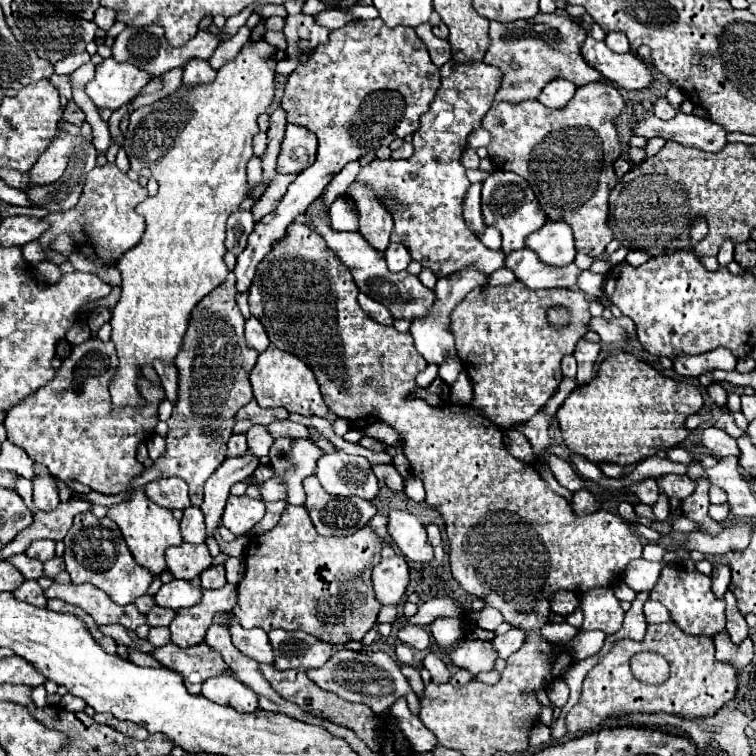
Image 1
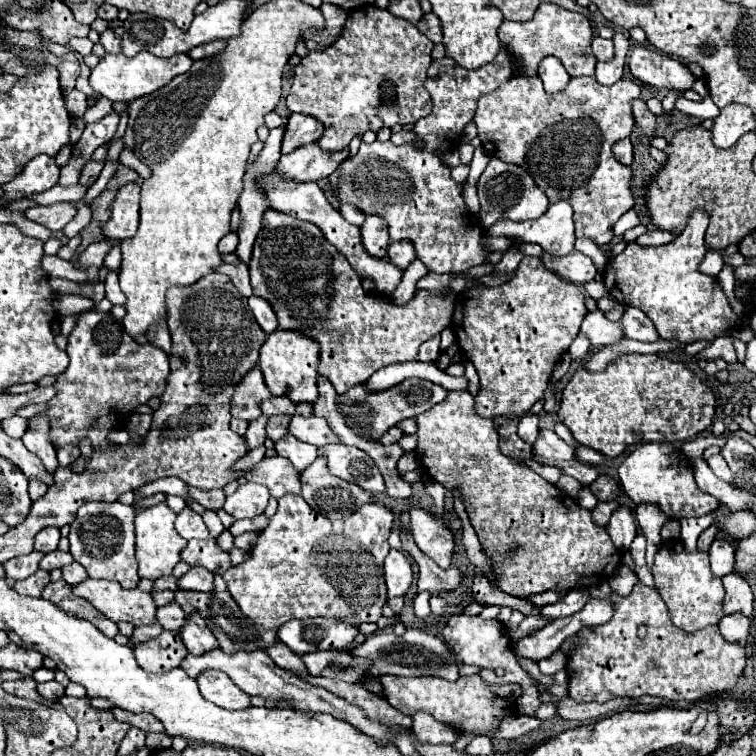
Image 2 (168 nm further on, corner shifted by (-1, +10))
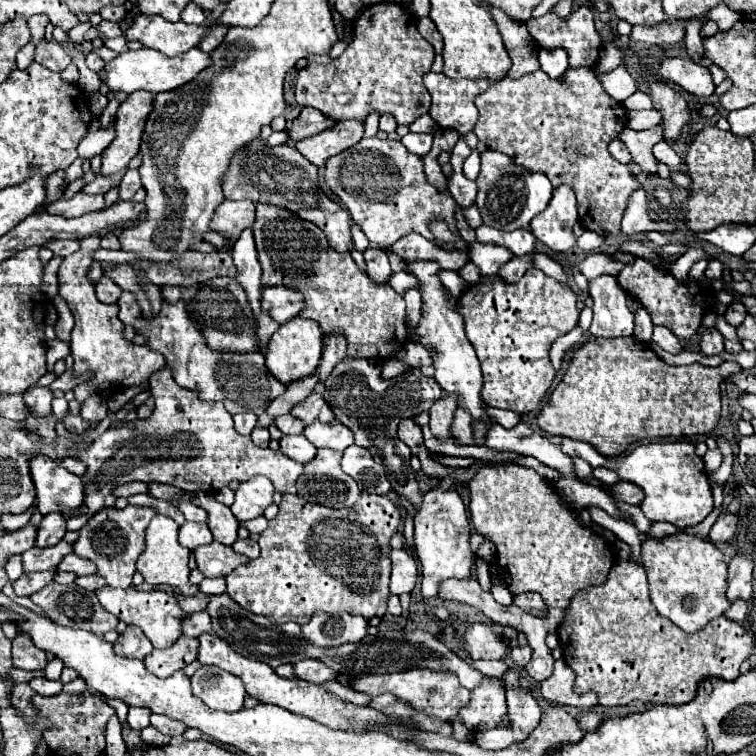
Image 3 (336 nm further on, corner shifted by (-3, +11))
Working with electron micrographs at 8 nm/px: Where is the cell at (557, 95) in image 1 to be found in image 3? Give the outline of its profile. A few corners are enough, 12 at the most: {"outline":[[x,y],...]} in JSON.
{"outline":[[541,49],[539,65],[551,79],[569,67],[565,49]]}

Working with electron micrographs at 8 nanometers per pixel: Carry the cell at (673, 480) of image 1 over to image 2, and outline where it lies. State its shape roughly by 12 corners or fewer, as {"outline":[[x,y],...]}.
{"outline":[[721,454],[707,460],[709,468],[733,484],[735,474]]}

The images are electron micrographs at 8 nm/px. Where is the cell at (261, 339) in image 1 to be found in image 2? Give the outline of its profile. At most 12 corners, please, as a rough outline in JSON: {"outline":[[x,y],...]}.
{"outline":[[251,296],[249,308],[265,334],[277,330],[279,322],[269,302]]}

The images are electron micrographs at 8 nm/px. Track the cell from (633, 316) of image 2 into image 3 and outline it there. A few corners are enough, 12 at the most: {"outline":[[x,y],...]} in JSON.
{"outline":[[653,327],[653,343],[669,353],[683,351],[667,327]]}

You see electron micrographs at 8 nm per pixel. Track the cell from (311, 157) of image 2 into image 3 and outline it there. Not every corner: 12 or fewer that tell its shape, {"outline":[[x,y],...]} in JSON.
{"outline":[[341,121],[333,129],[299,141],[307,161],[325,167],[331,155],[363,137],[361,121]]}

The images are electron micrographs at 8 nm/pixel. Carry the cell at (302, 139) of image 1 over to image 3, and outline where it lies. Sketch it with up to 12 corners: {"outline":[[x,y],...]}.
{"outline":[[305,107],[289,127],[293,143],[335,125],[313,107]]}

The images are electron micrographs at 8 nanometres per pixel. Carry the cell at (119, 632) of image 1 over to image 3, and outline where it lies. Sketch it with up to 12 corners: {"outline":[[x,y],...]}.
{"outline":[[183,635],[143,663],[165,679],[197,659],[199,641]]}

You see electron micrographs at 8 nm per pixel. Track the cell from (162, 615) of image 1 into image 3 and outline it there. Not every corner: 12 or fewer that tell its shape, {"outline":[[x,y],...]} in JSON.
{"outline":[[205,611],[183,619],[183,635],[199,637],[211,631],[211,619]]}

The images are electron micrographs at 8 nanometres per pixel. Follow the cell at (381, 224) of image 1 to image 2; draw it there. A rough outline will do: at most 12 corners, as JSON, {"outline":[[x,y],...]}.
{"outline":[[367,216],[361,244],[373,258],[385,258],[389,232],[381,218]]}

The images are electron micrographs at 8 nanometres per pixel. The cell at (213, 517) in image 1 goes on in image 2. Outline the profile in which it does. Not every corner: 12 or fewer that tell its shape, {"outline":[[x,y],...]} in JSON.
{"outline":[[267,416],[249,422],[245,440],[249,448],[265,442]]}

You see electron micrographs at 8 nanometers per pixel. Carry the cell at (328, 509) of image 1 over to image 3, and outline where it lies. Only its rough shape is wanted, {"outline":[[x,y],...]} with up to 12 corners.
{"outline":[[319,449],[297,481],[309,503],[351,509],[361,489],[339,451]]}

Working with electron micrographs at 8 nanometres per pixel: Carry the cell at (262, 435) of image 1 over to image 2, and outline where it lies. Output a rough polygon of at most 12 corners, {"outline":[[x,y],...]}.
{"outline":[[271,416],[267,436],[273,442],[287,434],[289,416]]}

